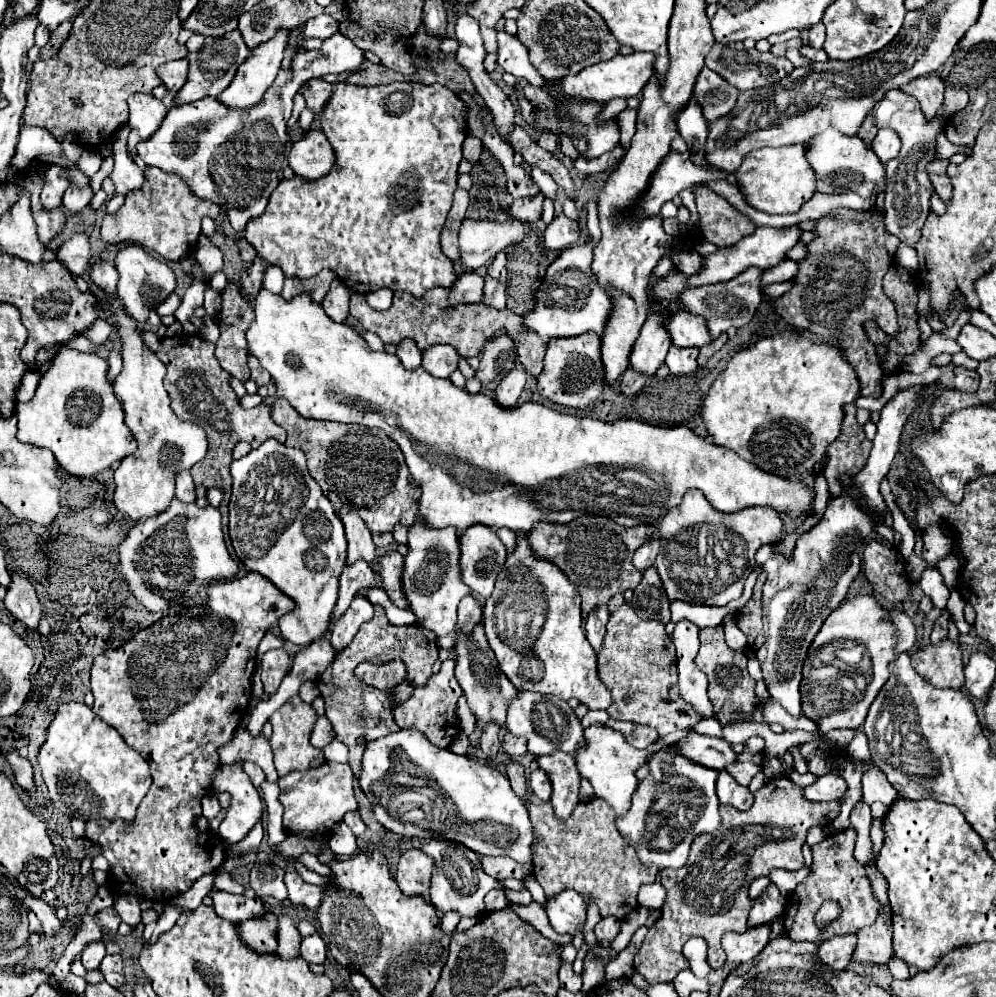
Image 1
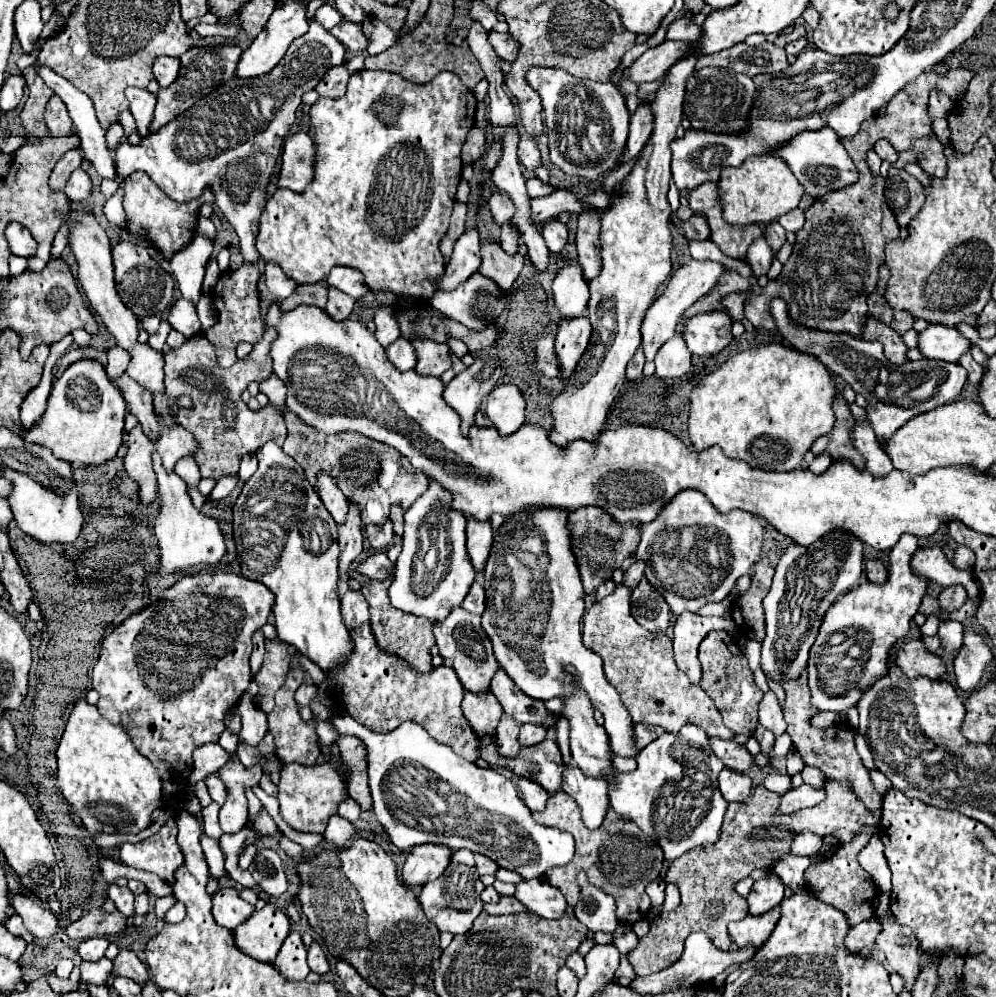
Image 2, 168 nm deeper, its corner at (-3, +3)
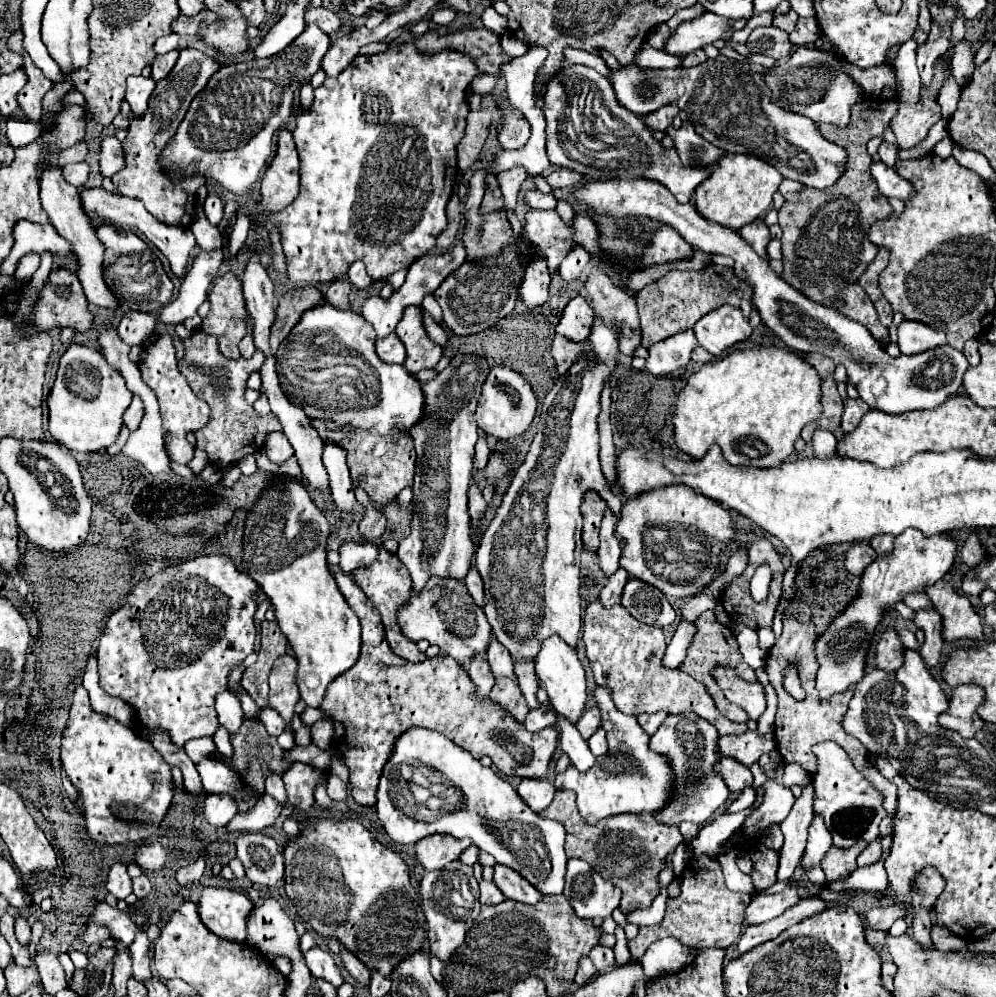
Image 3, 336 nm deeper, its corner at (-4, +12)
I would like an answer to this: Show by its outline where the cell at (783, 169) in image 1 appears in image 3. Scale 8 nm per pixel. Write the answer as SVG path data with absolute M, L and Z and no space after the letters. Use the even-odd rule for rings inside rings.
M726 154L712 168L712 174L696 188L694 206L704 218L732 230L740 230L770 210L772 196L778 192L782 180L782 174L762 158L752 154Z

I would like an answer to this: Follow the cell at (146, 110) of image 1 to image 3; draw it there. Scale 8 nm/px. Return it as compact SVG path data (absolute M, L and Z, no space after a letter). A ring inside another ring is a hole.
M130 76L126 80L126 102L132 106L134 116L142 116L146 112L150 94L154 90L154 80L152 78L144 78L144 76Z

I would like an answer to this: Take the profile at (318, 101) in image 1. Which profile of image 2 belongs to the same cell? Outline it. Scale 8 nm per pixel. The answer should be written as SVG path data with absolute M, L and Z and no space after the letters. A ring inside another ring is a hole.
M341 65L341 67L331 67L325 77L319 81L319 85L315 87L315 91L321 95L321 97L343 97L345 95L345 87L347 87L347 77L349 77L349 71L347 71L347 65Z

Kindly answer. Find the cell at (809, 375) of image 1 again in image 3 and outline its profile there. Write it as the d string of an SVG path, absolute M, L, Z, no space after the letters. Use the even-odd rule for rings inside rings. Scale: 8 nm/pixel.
M776 346L744 348L716 360L714 364L704 364L696 374L688 378L686 388L678 394L676 412L672 418L676 444L692 458L702 458L702 454L706 454L706 450L714 442L720 444L724 458L730 464L756 468L780 466L794 452L794 442L800 438L802 428L822 416L820 398L822 388L818 372L814 370L814 366L802 360L802 356L790 352L788 348Z

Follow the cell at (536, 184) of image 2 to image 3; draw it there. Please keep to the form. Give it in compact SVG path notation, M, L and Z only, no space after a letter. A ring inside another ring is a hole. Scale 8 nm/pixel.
M558 168L558 170L554 170L546 176L546 182L552 188L568 188L568 186L574 186L576 182L580 182L580 180L582 180L582 174L578 174L574 170L566 170L566 168Z

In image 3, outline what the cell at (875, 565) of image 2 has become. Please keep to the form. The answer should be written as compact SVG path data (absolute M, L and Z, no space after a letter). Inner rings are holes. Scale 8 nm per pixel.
M860 542L860 544L854 544L848 552L846 552L846 568L860 576L862 570L866 568L866 564L870 564L872 560L876 558L876 552L872 550L872 546L868 542Z

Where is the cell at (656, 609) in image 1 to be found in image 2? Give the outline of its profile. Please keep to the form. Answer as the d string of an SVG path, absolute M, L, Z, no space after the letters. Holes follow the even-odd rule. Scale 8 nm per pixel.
M641 579L635 591L631 591L631 615L651 633L665 631L671 621L671 611L663 595L645 583L645 579Z

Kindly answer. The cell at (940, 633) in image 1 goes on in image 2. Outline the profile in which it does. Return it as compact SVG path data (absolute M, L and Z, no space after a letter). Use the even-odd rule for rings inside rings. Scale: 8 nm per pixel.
M953 585L953 587L945 587L943 593L939 595L939 603L943 613L951 613L955 609L959 609L963 603L967 601L967 591L961 585Z

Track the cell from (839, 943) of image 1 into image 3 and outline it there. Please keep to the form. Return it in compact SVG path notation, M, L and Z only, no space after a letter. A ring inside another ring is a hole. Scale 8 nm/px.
M894 904L894 906L880 906L880 908L872 908L868 914L866 914L866 924L870 926L870 928L874 928L874 930L884 930L884 932L888 932L890 930L890 926L892 926L892 922L896 920L896 918L902 918L906 912L904 912L904 908L900 908L898 904Z

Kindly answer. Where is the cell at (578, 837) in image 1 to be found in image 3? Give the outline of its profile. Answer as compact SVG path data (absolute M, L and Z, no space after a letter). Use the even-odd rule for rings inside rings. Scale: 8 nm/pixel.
M556 790L552 804L540 812L542 818L558 820L566 826L566 856L586 860L604 880L612 882L622 890L620 910L624 914L648 908L658 896L658 872L664 868L666 858L682 842L682 834L676 826L660 824L652 814L614 814L604 818L596 826L586 824L574 804L570 790Z

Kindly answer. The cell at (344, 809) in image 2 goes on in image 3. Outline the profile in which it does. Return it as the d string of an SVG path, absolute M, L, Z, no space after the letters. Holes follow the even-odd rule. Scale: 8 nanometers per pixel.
M328 772L328 796L336 802L348 800L348 786L338 776L334 776L332 772Z

